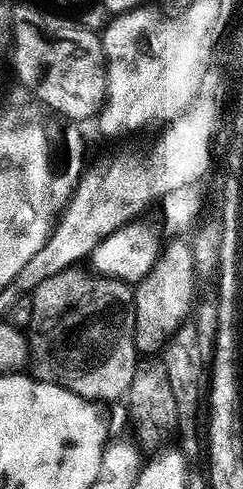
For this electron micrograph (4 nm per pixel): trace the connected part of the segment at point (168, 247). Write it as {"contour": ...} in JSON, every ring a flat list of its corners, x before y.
{"contour":[[186,240,185,242,171,241,166,242,162,246,162,249,167,252,167,255,164,255,160,250,159,257,154,263,153,269,134,288,134,341,138,352,145,355,156,354,155,351,157,350,158,352,173,337,180,325,188,320,195,303,193,293,197,291,192,246]]}

